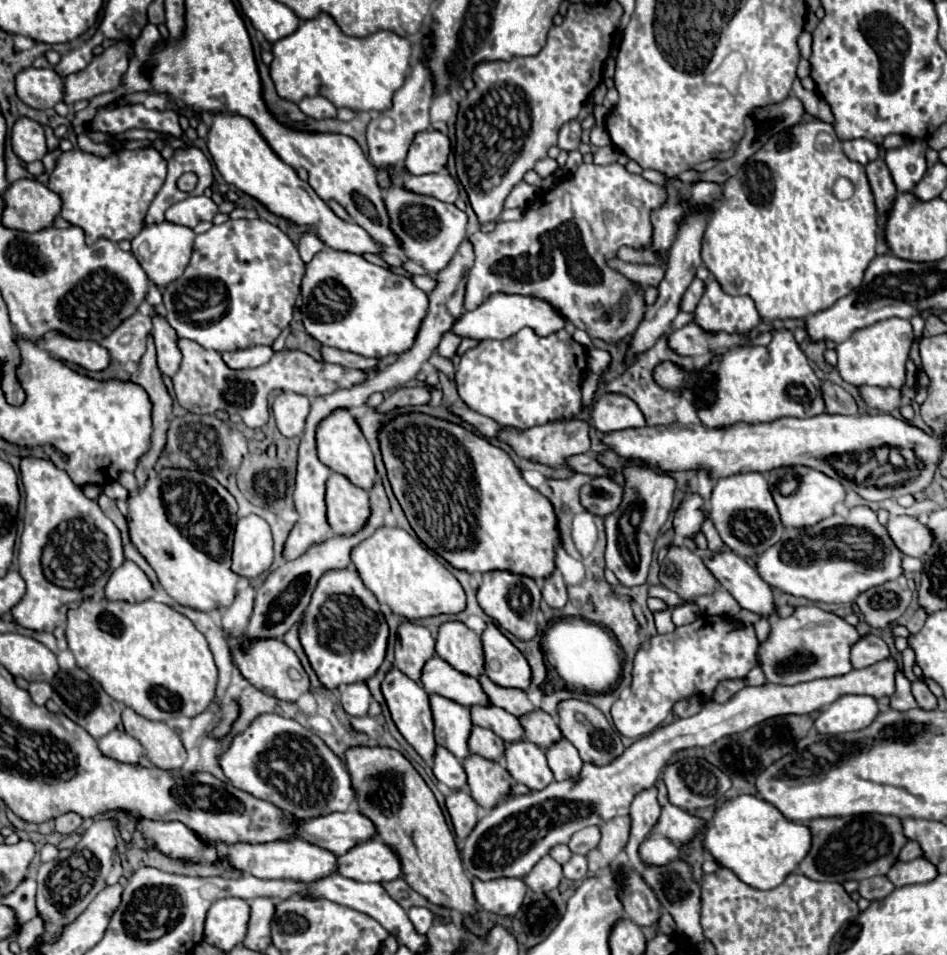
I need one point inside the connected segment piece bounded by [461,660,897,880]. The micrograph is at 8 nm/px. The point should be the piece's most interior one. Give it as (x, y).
(518, 832)

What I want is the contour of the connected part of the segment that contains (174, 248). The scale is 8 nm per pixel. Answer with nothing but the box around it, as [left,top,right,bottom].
[131,222,195,288]

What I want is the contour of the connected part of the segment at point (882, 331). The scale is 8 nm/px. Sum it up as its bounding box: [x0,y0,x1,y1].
[837,318,913,388]

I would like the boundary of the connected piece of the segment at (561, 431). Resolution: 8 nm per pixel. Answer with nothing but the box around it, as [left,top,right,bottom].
[497,418,591,468]

